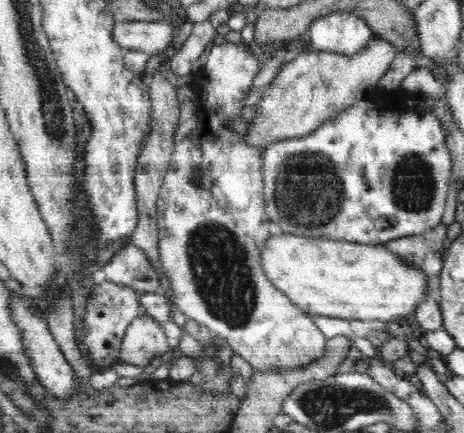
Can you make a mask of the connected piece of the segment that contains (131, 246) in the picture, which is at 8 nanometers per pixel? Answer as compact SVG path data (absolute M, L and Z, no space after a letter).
M132 241L120 248L102 267L100 279L132 287L138 294L164 293L156 269L148 262L144 251Z

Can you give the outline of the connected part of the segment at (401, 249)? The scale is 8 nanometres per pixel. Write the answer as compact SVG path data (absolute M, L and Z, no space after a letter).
M440 223L422 235L412 235L391 240L384 244L402 263L408 263L414 270L424 271L426 277L437 277L443 267L442 250L448 227Z

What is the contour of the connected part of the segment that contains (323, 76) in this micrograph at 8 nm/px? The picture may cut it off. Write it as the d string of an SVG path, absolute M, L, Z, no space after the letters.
M377 35L367 50L356 56L338 56L308 47L294 60L285 62L268 90L262 92L264 100L258 104L258 116L246 134L248 142L267 150L272 143L310 134L322 123L354 107L366 96L366 90L376 92L376 84L390 69L397 54L390 42Z

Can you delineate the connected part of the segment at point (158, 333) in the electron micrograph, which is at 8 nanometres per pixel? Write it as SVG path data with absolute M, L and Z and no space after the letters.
M142 314L128 325L121 342L122 363L146 367L154 357L172 350L160 323Z

